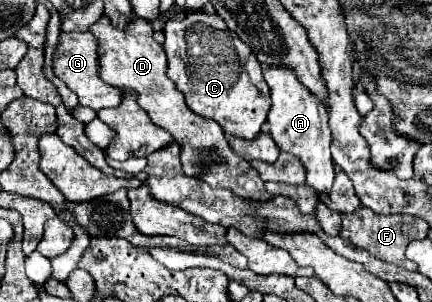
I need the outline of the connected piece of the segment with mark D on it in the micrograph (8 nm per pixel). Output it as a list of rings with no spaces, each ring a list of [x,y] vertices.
[[[107,17],[97,21],[89,29],[97,41],[99,41],[99,63],[101,63],[101,79],[117,89],[133,91],[137,95],[137,103],[147,111],[151,121],[171,133],[173,141],[181,145],[181,165],[183,171],[191,177],[197,177],[213,187],[223,187],[233,191],[235,195],[259,199],[259,201],[271,201],[273,195],[267,193],[265,183],[259,179],[259,173],[229,149],[229,143],[225,139],[223,129],[213,121],[195,115],[179,89],[173,85],[171,79],[167,79],[167,59],[163,47],[153,39],[153,27],[145,19],[131,21],[127,27],[127,33],[121,29],[115,29]]]

